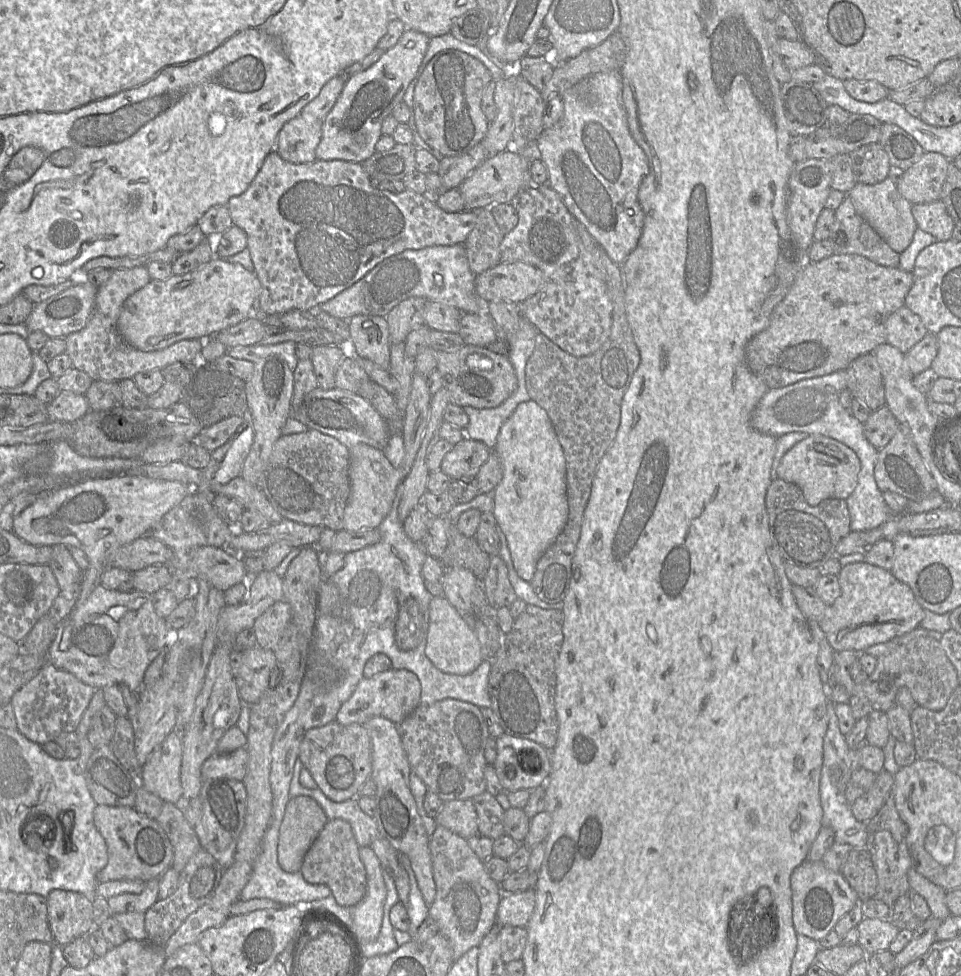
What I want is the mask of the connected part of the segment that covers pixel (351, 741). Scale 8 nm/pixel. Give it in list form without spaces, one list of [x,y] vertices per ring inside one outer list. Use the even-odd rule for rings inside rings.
[[[335,720],[321,727],[311,728],[305,733],[299,759],[326,797],[334,802],[344,802],[357,798],[364,783],[371,779],[371,738],[364,725],[342,725]]]

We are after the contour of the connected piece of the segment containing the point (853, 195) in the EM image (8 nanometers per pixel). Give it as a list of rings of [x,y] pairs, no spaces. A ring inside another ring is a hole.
[[[892,170],[892,174],[877,184],[857,183],[846,196],[850,198],[855,211],[877,234],[897,253],[903,252],[911,243],[916,221],[912,215],[912,205],[898,191],[896,180],[900,172]]]

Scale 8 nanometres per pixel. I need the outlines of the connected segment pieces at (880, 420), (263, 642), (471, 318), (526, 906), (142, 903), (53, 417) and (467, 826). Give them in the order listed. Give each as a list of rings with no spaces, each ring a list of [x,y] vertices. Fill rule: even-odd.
[[[883,405],[873,410],[868,419],[863,423],[864,435],[871,445],[880,450],[884,448],[894,436],[898,421],[890,411]]]
[[[280,600],[269,607],[254,622],[253,629],[258,646],[274,651],[291,620],[291,608],[285,600]]]
[[[463,313],[458,334],[466,345],[486,347],[497,339],[497,326],[490,315]]]
[[[534,888],[503,894],[497,910],[496,926],[526,927],[534,912],[535,902]]]
[[[159,879],[146,882],[140,894],[121,894],[108,899],[111,916],[122,913],[145,913],[158,899]]]
[[[60,391],[46,409],[48,421],[72,423],[87,414],[90,406],[85,395]]]
[[[472,799],[444,801],[435,821],[452,832],[468,839],[479,832],[478,815]]]

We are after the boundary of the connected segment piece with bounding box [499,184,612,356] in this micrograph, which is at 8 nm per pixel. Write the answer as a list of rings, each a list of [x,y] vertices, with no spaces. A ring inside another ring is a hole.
[[[548,184],[528,185],[515,198],[515,206],[518,214],[517,225],[503,236],[500,244],[499,263],[507,264],[522,262],[539,268],[543,273],[543,284],[539,290],[527,299],[517,303],[519,312],[524,318],[529,320],[539,332],[544,334],[548,339],[550,339],[565,352],[573,356],[587,356],[593,354],[608,339],[612,326],[612,303],[608,295],[606,281],[602,272],[593,263],[592,255],[589,252],[591,245],[599,244],[588,233],[586,228],[569,212],[561,197]]]

